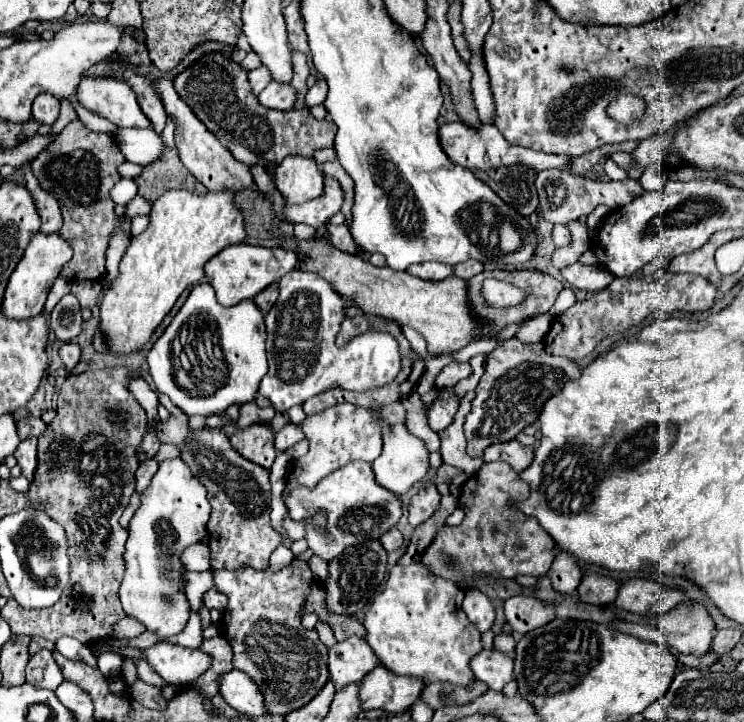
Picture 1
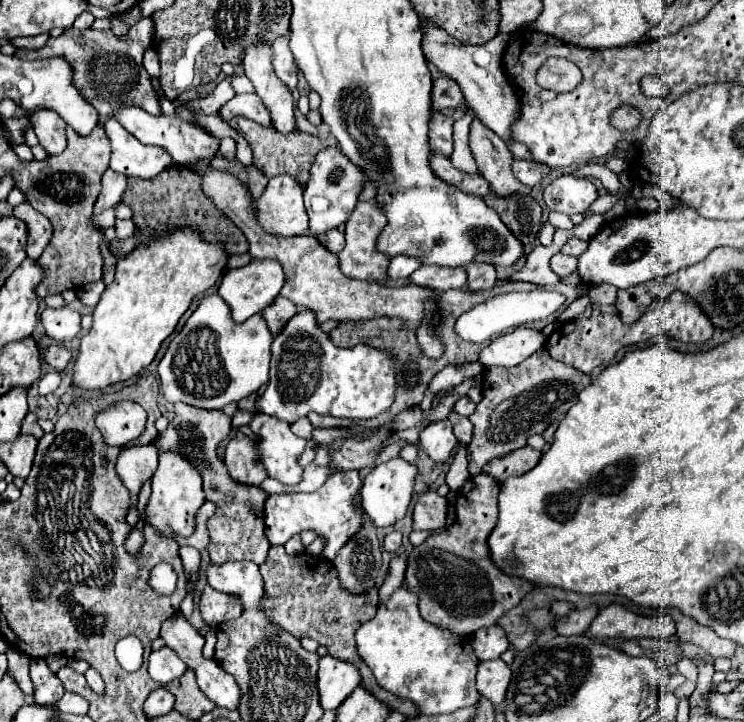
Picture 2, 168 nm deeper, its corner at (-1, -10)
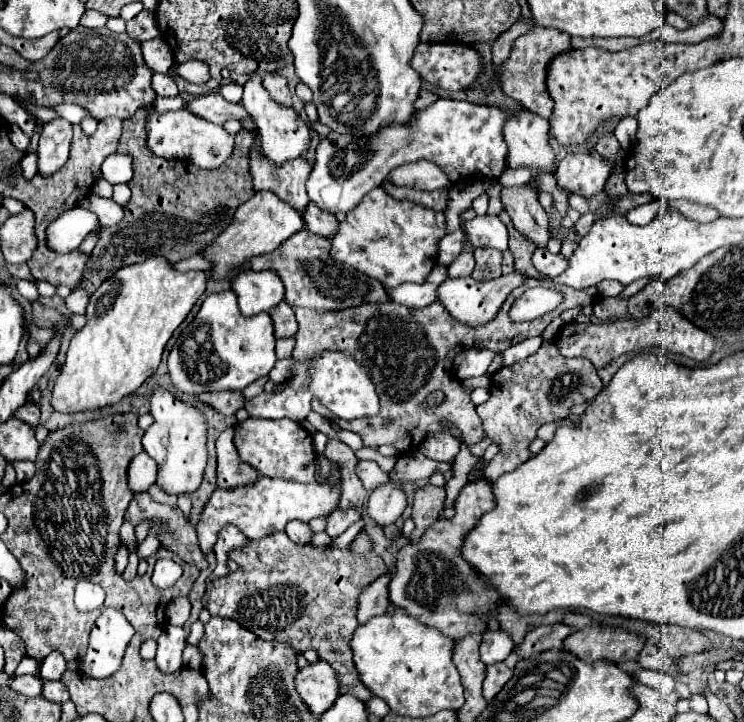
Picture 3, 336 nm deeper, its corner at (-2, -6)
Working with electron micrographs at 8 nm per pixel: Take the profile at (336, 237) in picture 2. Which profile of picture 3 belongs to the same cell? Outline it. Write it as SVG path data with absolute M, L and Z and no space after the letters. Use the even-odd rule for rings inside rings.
M308 204L306 210L304 210L304 222L306 222L306 228L318 236L324 236L324 238L332 238L332 234L336 234L340 222L336 220L334 214L326 214L322 212L316 204Z

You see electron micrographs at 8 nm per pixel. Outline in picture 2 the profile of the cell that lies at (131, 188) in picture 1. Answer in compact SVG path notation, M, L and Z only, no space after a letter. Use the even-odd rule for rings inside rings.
M109 208L109 210L101 212L101 214L93 214L89 220L91 220L91 226L95 230L107 230L107 228L111 228L115 224L115 212L113 212L113 208Z

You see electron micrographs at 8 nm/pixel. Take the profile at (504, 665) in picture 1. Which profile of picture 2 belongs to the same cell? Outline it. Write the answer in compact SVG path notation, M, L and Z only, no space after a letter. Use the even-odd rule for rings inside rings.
M501 658L479 662L477 690L481 696L489 698L495 706L499 706L503 702L509 680L511 680L511 670Z

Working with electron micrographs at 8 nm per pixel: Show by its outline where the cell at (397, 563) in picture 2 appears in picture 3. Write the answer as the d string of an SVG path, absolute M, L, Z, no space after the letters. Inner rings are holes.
M392 572L380 576L374 580L364 594L360 594L360 604L358 604L358 622L364 624L372 616L386 614L390 602L388 602L388 582L392 580Z

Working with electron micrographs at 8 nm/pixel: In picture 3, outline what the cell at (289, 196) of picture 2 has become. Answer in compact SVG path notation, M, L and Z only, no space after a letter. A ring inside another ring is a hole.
M270 190L256 192L248 202L236 208L232 224L216 238L216 242L212 242L206 250L202 250L202 254L208 260L212 260L210 276L224 278L232 268L240 266L252 256L276 250L284 240L288 240L292 234L300 230L304 230L304 218L300 210L294 210L284 200L276 198L276 194L272 194Z

